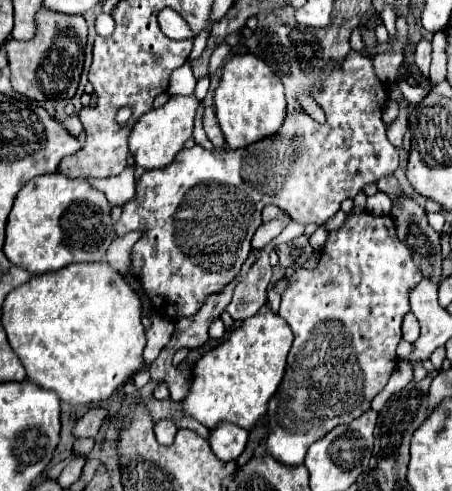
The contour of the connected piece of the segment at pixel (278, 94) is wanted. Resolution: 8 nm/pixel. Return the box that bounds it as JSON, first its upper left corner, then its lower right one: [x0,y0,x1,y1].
[214,55,286,149]

